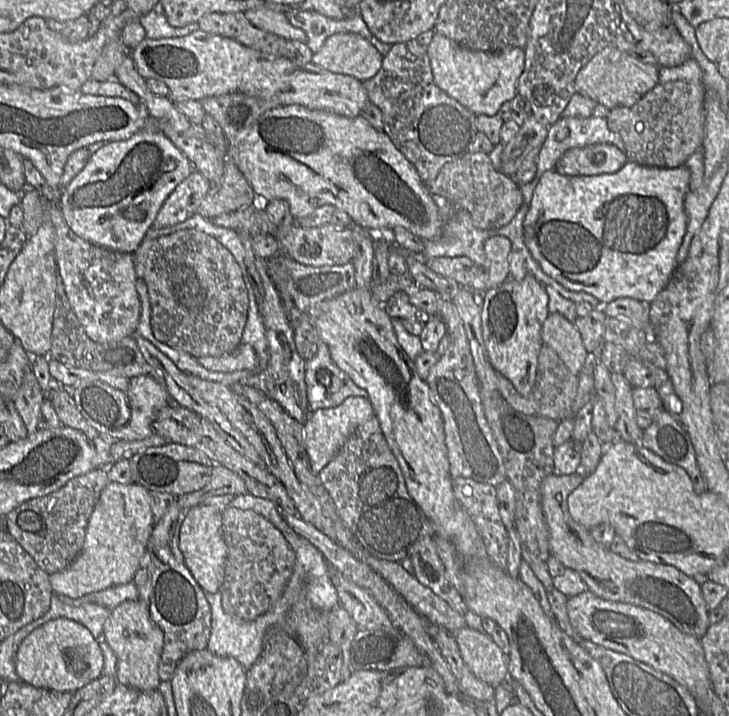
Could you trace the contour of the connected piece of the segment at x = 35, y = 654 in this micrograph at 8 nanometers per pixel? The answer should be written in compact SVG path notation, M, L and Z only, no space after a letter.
M58 618L34 630L21 643L16 655L16 672L21 681L57 692L75 692L103 674L104 656L98 639L84 625Z

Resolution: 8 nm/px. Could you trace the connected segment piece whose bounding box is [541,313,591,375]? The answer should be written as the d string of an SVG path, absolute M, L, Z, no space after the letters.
M550 314L541 330L543 346L552 348L574 375L582 372L591 355L585 349L574 323L561 314Z

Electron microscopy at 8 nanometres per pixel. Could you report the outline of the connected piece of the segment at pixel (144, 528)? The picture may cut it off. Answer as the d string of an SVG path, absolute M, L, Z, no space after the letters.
M109 482L100 497L88 521L83 548L74 561L64 570L50 575L54 593L69 598L99 592L132 581L144 554L149 549L149 539L155 523L150 507L150 491L137 484Z

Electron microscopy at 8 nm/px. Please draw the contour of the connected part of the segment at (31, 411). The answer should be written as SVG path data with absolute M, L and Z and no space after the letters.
M31 368L25 374L20 390L10 398L24 422L29 436L39 430L38 418L41 407L44 401L49 398L49 393L42 390Z

